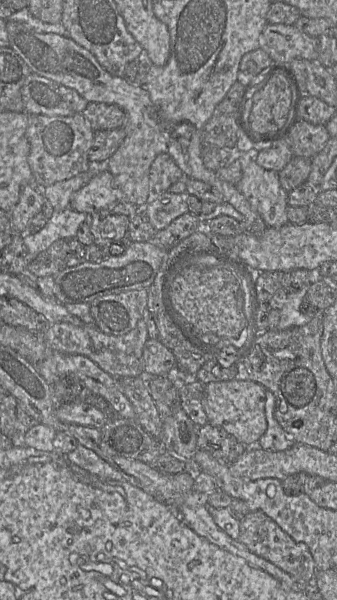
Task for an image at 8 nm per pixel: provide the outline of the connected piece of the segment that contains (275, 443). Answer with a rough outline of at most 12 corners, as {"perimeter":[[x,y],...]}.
{"perimeter":[[266,390],[267,429],[256,446],[285,451],[295,445],[274,418],[275,397]]}

